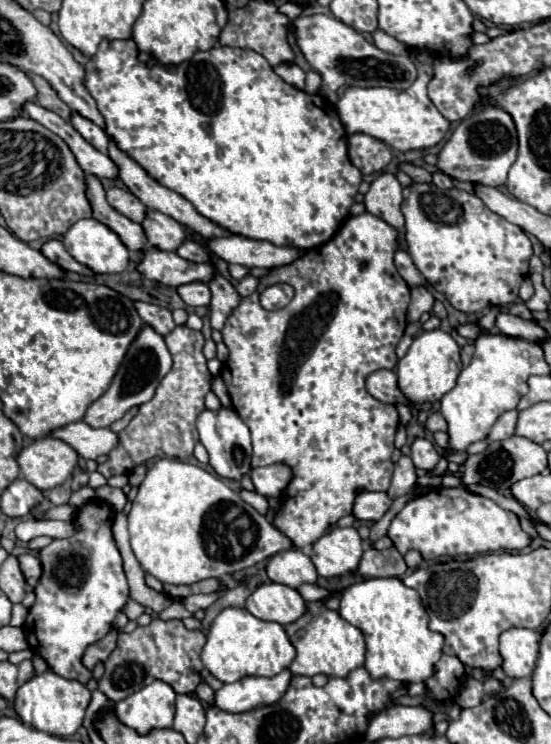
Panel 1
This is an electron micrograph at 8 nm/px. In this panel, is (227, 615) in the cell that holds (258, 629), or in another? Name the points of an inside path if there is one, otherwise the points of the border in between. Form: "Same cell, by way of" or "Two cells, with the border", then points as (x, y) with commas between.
Same cell, by way of (243, 620)

